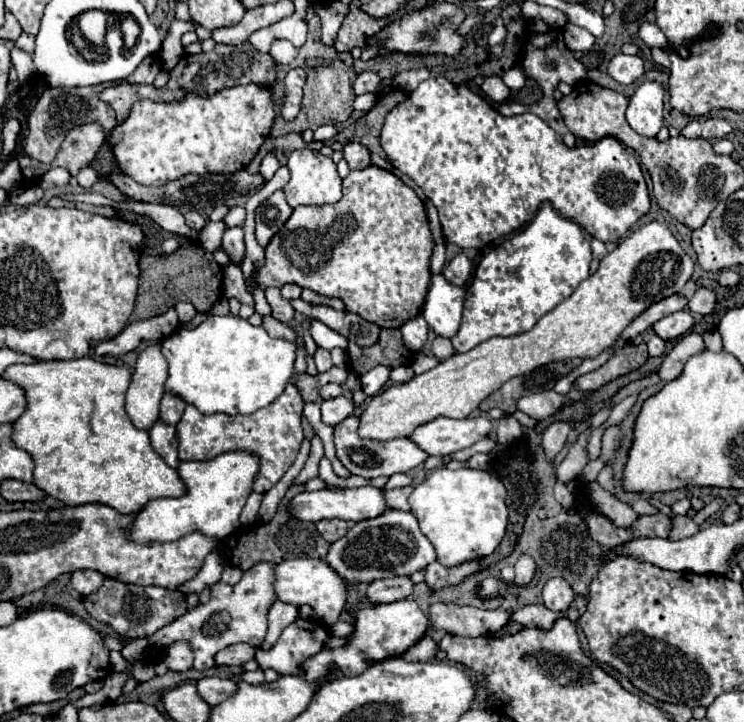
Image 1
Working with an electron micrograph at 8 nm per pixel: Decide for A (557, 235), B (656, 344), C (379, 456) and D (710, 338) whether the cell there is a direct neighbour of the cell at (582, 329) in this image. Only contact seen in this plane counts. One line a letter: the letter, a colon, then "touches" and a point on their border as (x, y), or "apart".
A: touches (532, 326)
B: apart
C: touches (374, 438)
D: apart

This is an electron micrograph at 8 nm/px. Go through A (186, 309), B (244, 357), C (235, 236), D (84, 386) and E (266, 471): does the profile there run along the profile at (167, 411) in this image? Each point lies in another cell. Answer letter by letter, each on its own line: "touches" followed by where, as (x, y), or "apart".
A: apart
B: touches (177, 394)
C: apart
D: apart
E: touches (181, 415)

